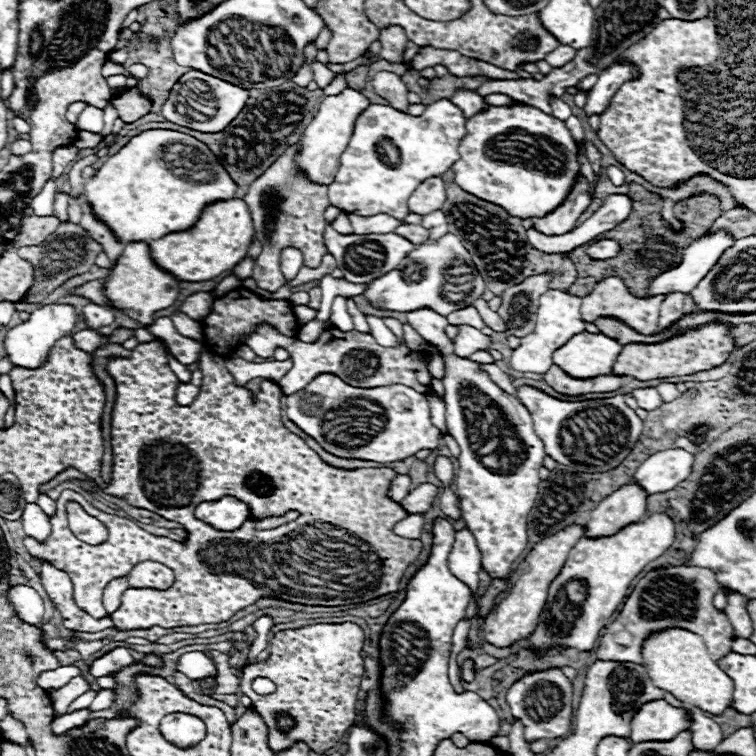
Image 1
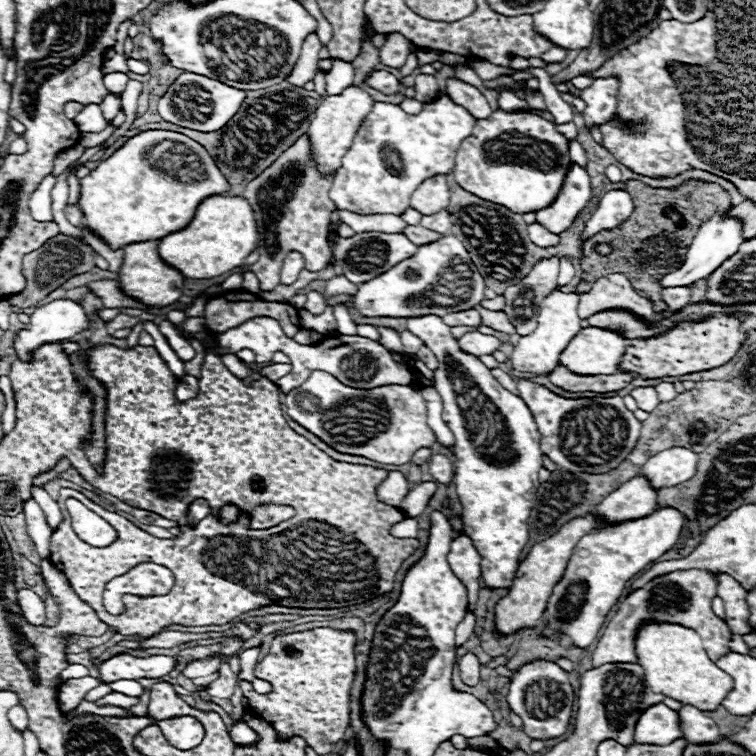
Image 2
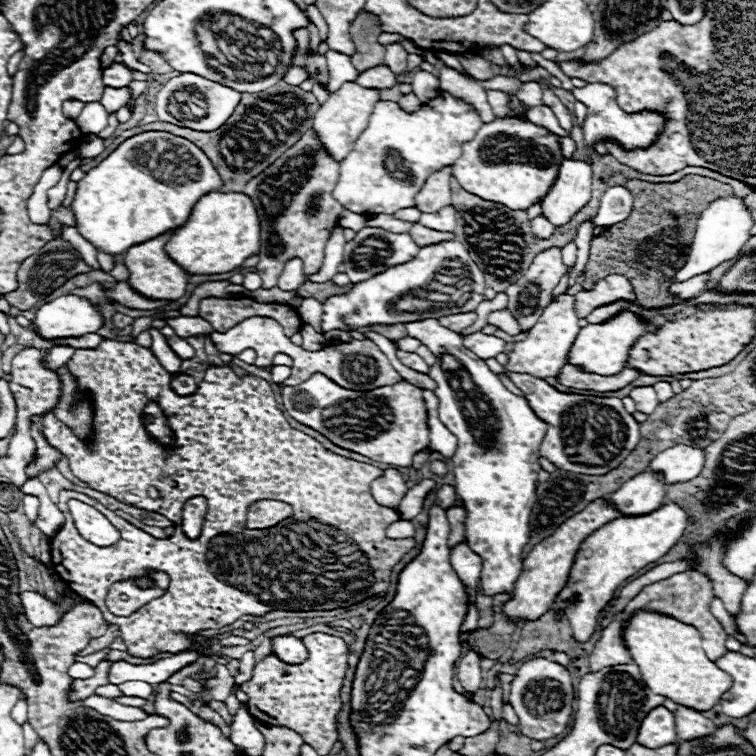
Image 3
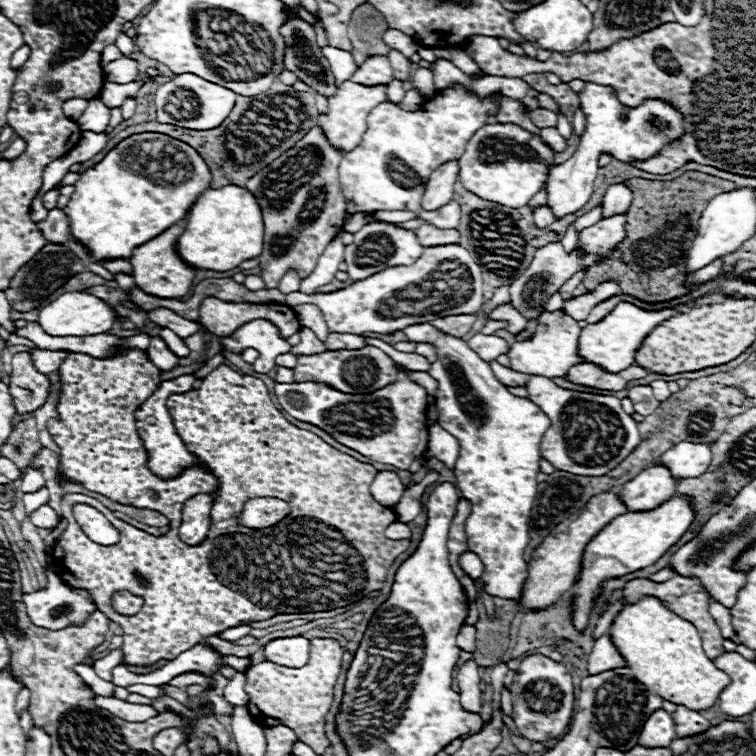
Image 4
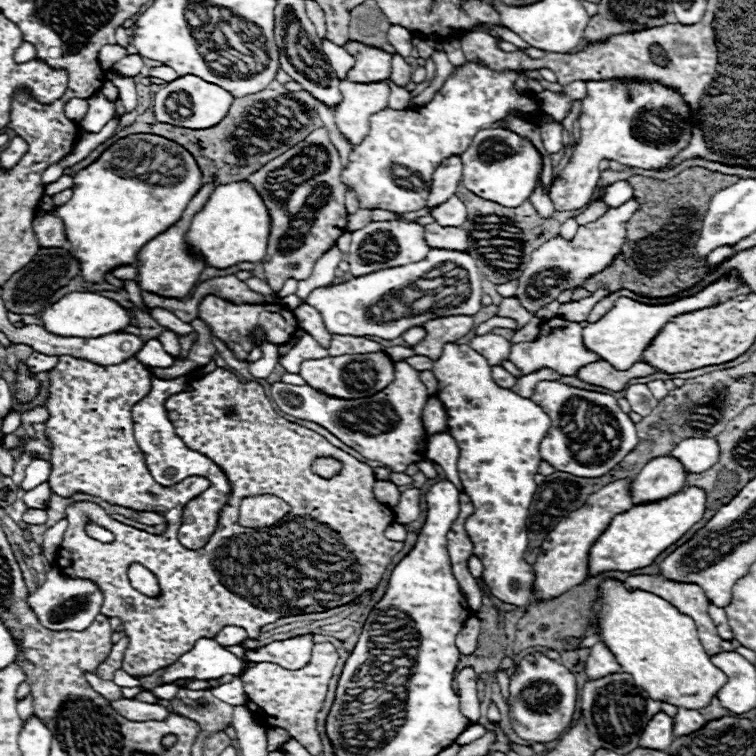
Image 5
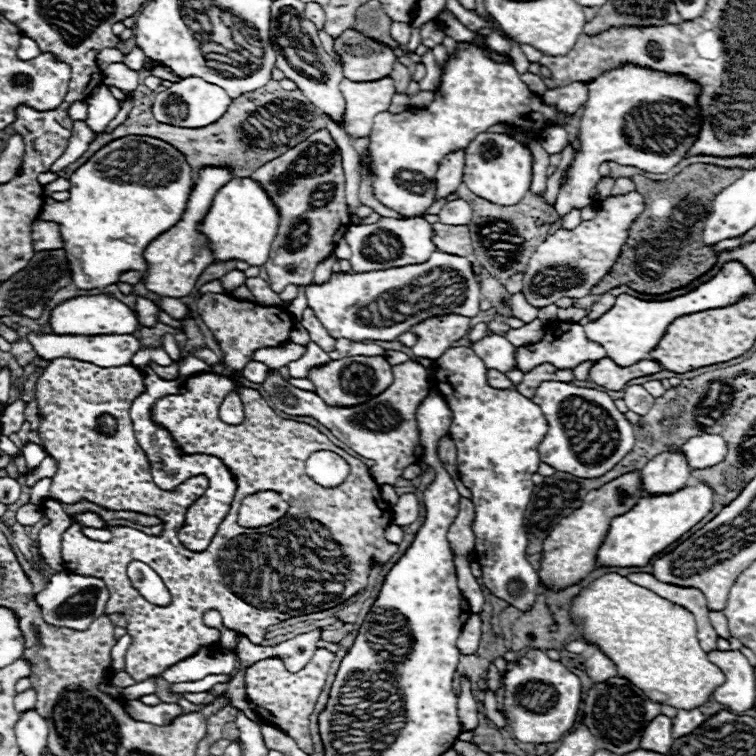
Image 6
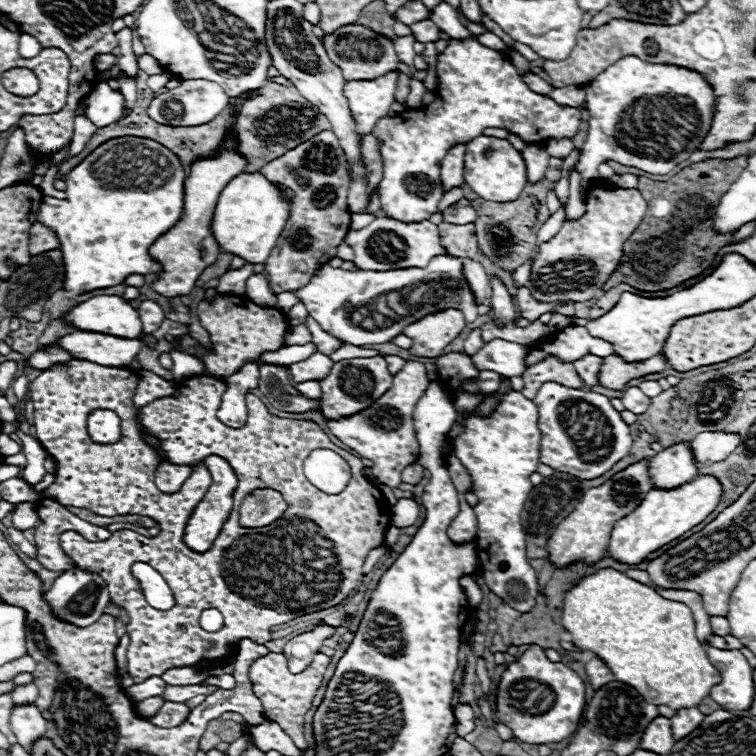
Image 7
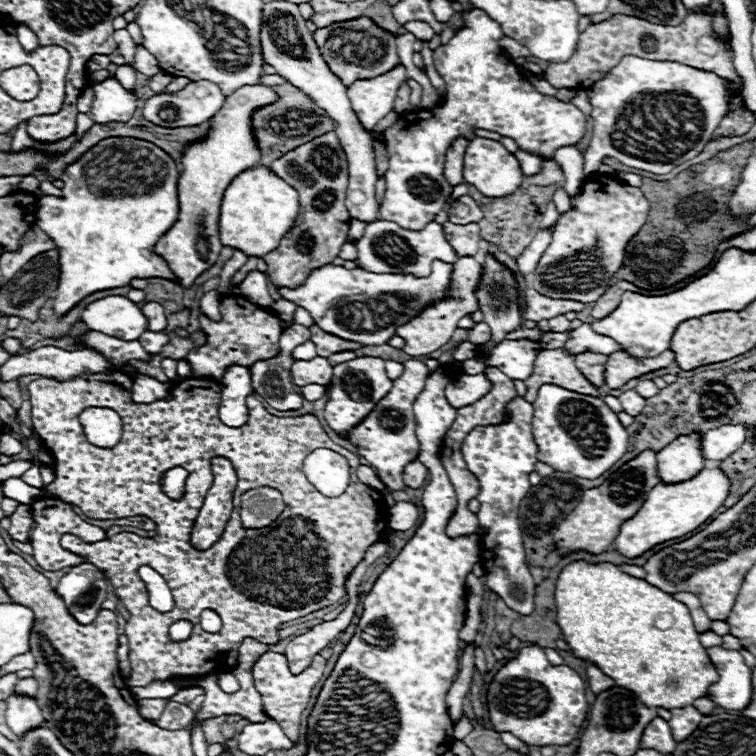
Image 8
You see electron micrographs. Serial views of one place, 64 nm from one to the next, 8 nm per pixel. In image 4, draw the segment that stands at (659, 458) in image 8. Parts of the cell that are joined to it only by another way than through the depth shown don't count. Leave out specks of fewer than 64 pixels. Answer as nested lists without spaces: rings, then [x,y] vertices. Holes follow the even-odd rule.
[[[654,464],[642,470],[634,480],[626,482],[620,490],[620,498],[628,510],[652,510],[676,494],[678,478],[666,466]]]

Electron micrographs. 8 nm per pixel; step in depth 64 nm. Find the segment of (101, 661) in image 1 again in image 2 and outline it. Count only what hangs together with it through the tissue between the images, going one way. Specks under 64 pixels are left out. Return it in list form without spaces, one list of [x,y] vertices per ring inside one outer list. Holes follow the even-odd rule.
[[[118,654],[98,666],[100,680],[116,682],[116,680],[140,680],[150,678],[158,680],[166,676],[178,664],[176,658],[170,656],[150,656],[150,658],[134,658],[128,654]]]

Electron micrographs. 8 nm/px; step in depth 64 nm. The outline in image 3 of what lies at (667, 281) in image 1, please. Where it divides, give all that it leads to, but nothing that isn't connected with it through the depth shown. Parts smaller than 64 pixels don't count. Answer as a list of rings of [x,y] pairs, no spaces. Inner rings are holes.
[[[738,196],[716,198],[698,218],[698,226],[696,226],[696,234],[694,234],[694,240],[690,246],[688,260],[682,266],[682,270],[678,270],[674,274],[674,282],[684,282],[696,274],[710,272],[720,262],[734,258],[740,252],[740,248],[748,242],[752,226],[754,226],[754,220],[752,220],[750,210],[744,204],[744,198],[738,198]]]

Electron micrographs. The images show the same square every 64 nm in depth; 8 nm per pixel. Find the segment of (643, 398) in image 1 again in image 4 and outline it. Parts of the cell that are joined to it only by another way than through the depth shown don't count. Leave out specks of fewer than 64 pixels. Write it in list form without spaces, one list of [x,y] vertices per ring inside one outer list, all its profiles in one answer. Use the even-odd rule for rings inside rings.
[[[632,386],[632,388],[628,390],[628,398],[630,398],[632,404],[634,404],[634,412],[638,412],[638,414],[642,414],[642,416],[652,414],[652,412],[658,408],[658,404],[660,404],[660,402],[654,398],[650,386]]]

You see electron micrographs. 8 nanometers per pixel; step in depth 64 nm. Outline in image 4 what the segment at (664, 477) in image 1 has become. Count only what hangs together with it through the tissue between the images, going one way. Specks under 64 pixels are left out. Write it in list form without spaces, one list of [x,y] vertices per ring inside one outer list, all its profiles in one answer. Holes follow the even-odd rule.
[[[678,442],[674,448],[666,450],[658,464],[670,468],[676,478],[696,478],[708,470],[712,460],[710,444],[696,444],[696,442]]]

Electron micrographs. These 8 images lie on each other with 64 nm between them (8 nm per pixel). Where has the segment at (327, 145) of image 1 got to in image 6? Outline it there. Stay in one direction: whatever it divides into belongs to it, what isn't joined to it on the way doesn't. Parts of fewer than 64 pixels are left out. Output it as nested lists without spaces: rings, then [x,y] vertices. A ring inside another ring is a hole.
[[[390,76],[374,82],[352,82],[344,78],[340,90],[346,100],[344,130],[352,138],[368,136],[374,116],[386,112],[394,96],[394,84]]]

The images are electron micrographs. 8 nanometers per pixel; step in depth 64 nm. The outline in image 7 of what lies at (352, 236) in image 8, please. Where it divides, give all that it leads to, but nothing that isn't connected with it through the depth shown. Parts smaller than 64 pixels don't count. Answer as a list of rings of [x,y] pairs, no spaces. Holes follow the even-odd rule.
[[[351,214],[350,228],[359,230],[370,224],[376,217],[373,214]]]

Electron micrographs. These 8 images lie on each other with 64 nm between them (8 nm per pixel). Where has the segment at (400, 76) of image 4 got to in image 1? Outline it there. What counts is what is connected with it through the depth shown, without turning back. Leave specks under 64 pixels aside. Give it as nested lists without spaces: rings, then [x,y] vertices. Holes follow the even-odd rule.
[[[390,26],[390,28],[380,32],[380,42],[382,42],[382,50],[380,50],[378,56],[382,60],[402,64],[404,48],[406,48],[406,42],[408,42],[404,30],[400,26]]]

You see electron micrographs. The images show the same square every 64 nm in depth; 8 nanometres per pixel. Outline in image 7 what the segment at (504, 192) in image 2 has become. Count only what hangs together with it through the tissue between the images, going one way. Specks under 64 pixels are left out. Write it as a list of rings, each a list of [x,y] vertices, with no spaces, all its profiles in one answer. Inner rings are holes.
[[[478,136],[466,146],[466,158],[464,158],[464,182],[484,200],[492,202],[510,202],[516,200],[526,184],[526,164],[506,140],[490,138],[490,136]]]

